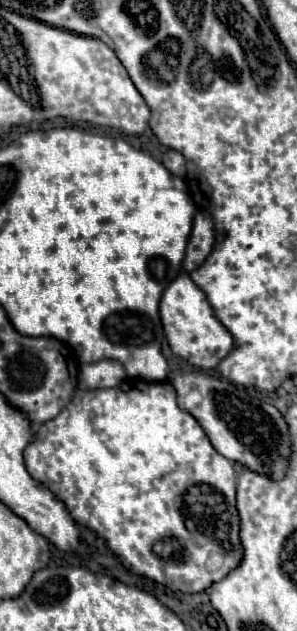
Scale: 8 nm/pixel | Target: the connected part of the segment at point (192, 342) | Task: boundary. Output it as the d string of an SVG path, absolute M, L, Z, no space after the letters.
M185 273L173 279L169 287L163 291L159 313L171 351L195 367L201 367L205 371L213 369L233 347L231 333L215 319L205 293Z

